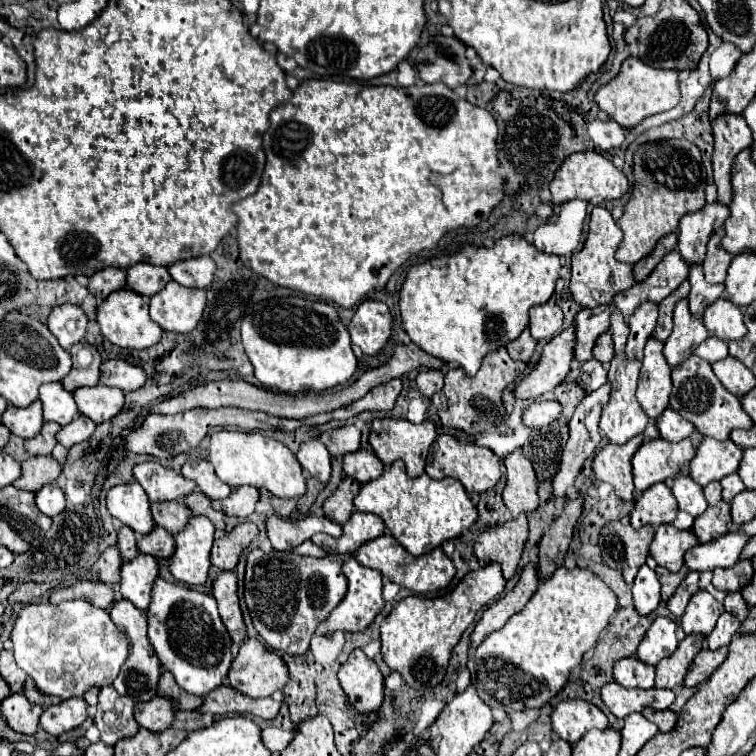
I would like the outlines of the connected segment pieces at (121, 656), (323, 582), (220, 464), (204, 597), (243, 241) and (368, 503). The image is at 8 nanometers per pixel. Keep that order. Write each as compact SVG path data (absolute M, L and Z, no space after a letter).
M40 600L40 602L32 602L32 604L24 606L14 622L10 640L14 644L14 658L16 658L18 666L28 676L34 678L38 690L42 694L60 696L62 700L68 700L74 696L84 696L84 692L92 686L102 688L102 686L112 684L120 672L120 666L124 664L124 660L128 656L126 634L114 626L114 622L110 620L106 610L94 608L86 600L68 600L68 602L56 604L56 606L50 604L48 600Z
M260 548L248 554L246 562L246 578L244 578L244 598L258 634L266 640L266 644L278 652L286 654L306 654L310 648L310 638L318 624L330 616L330 612L338 606L338 602L346 594L346 576L342 574L342 558L340 556L326 556L326 558L312 558L312 556L298 556L294 552L278 552L272 550L270 554L262 552Z
M220 430L210 438L210 462L230 488L254 486L266 488L274 496L280 498L298 498L306 492L306 478L302 474L302 466L296 460L294 452L286 448L282 442L274 438L266 438L260 432L242 432L242 430Z
M158 578L152 584L152 602L146 616L148 640L162 668L174 674L180 688L194 696L204 696L222 684L232 662L232 640L218 616L216 600L210 594Z
M320 78L304 80L296 90L292 90L292 98L286 100L286 104L278 104L270 112L270 126L262 136L266 168L258 192L234 204L234 214L238 216L236 240L238 240L240 260L242 264L246 264L246 268L268 278L272 284L292 288L302 294L318 296L342 308L352 308L356 302L366 298L368 292L382 290L388 278L394 274L394 270L402 266L414 252L432 250L448 230L456 230L460 226L472 228L490 216L492 208L504 196L502 176L496 172L498 170L496 138L498 138L498 126L492 114L460 98L454 90L450 90L442 82L420 84L410 88L394 88L394 86L366 86L358 82L344 84L344 82Z
M396 460L384 468L382 476L362 484L354 506L360 512L372 512L380 516L390 530L390 534L412 554L422 556L438 548L444 540L460 536L476 520L476 506L472 504L468 492L458 484L458 480L442 478L432 480L428 474L410 478L404 470L402 460Z

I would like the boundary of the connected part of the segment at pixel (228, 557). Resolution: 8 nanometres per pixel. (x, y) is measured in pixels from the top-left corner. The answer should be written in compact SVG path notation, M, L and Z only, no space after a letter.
M240 522L224 538L214 540L210 560L220 570L234 570L242 550L258 536L258 526L252 522Z

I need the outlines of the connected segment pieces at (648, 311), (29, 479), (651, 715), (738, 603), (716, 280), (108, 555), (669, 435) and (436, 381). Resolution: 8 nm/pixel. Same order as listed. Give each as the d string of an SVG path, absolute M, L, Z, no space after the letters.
M642 302L634 314L628 320L630 336L626 344L626 356L632 360L642 360L642 350L646 346L646 340L650 338L658 318L658 304L654 302Z
M32 456L20 462L20 466L22 476L14 482L14 486L20 490L36 492L42 486L56 482L56 478L60 476L60 464L52 456Z
M644 710L644 718L654 722L660 732L670 732L676 726L676 714L672 710Z
M730 592L726 598L724 598L724 610L730 612L732 616L736 616L738 620L744 620L748 616L748 604L746 600L742 598L740 592Z
M718 228L712 232L712 236L708 240L708 252L706 252L706 258L702 262L704 276L712 284L722 284L726 280L726 270L732 262L732 256L720 244L722 236L724 236L724 228Z
M110 546L100 554L98 562L90 570L92 570L94 578L112 586L112 584L120 582L120 566L122 566L122 556L114 546Z
M670 406L662 412L662 416L658 416L656 426L660 430L660 436L668 442L680 442L682 438L688 438L694 432L694 424L690 424L690 420L684 420Z
M430 368L430 370L422 370L422 372L416 376L416 384L418 384L420 392L422 392L426 398L430 398L432 394L436 394L436 392L442 390L442 384L444 384L442 378L444 378L444 374L442 374L440 370Z

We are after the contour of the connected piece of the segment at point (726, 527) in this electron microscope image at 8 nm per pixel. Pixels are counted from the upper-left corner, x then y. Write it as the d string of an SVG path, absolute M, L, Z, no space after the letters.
M724 500L716 506L708 506L708 510L702 516L698 516L692 526L692 532L700 538L702 544L710 542L716 536L722 536L730 530L734 530L734 524L730 518L730 506Z

